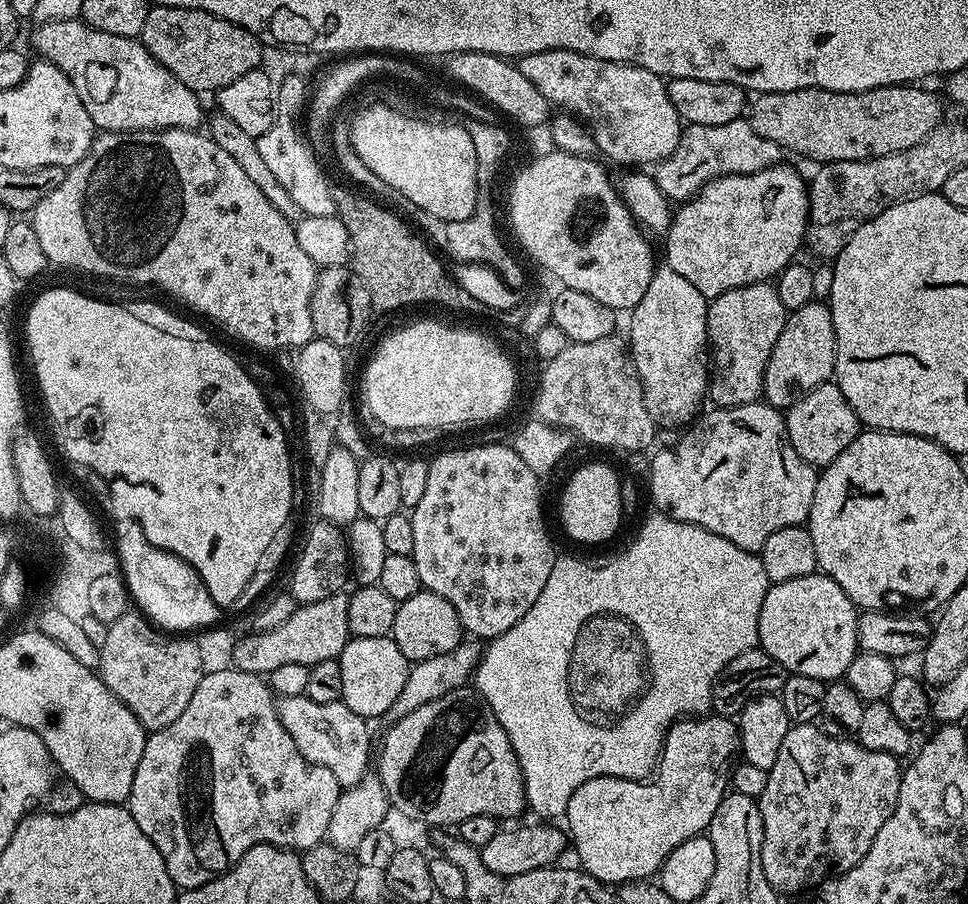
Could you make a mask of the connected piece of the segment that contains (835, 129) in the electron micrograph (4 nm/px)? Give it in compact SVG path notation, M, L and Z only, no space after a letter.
M902 84L882 86L865 92L831 92L817 88L762 92L753 99L756 100L753 104L751 101L746 119L754 134L766 138L766 142L774 142L781 150L788 151L789 148L808 160L816 160L817 165L833 164L843 160L867 160L873 156L898 154L902 150L910 150L910 146L923 144L924 139L945 119L945 101L937 96L927 92L924 86Z

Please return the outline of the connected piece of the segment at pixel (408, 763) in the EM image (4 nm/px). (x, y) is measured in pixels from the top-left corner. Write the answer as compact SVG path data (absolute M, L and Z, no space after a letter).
M468 686L455 688L450 694L442 694L442 698L434 698L434 702L426 702L426 706L418 706L418 710L410 710L410 714L406 714L391 726L393 728L385 734L384 745L380 748L378 775L388 794L388 803L395 811L397 808L402 815L409 816L412 820L421 820L424 824L452 824L452 826L459 826L466 818L474 818L474 814L486 814L504 821L518 815L522 810L525 811L524 775L514 752L514 746L506 730L502 730L502 722L494 718L494 710L490 710L490 706L481 698L479 692Z

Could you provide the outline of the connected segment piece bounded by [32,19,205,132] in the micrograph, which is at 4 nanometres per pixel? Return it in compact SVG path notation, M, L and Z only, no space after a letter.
M81 19L46 22L35 30L37 32L32 36L32 44L37 52L35 55L41 60L49 60L58 66L58 70L62 70L62 74L66 74L66 78L70 78L74 90L78 90L78 98L82 98L82 106L86 106L86 114L90 114L97 129L106 132L163 132L166 128L196 130L201 127L205 119L200 109L201 97L178 82L178 78L174 78L166 66L162 66L146 51L139 39L102 34L102 30L94 30Z

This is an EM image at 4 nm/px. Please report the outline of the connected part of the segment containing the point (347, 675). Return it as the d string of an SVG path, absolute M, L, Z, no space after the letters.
M352 636L347 646L340 651L342 666L342 702L354 710L354 714L365 718L372 716L387 717L392 711L394 702L398 702L398 694L406 686L410 661L402 650L393 642L391 636L382 638L362 638Z

